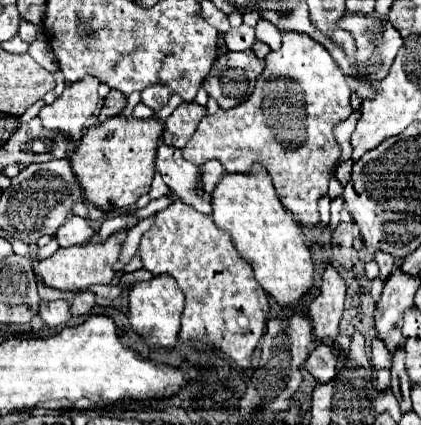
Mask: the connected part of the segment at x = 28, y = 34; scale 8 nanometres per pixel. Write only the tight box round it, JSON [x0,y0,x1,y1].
[19,21,41,43]

